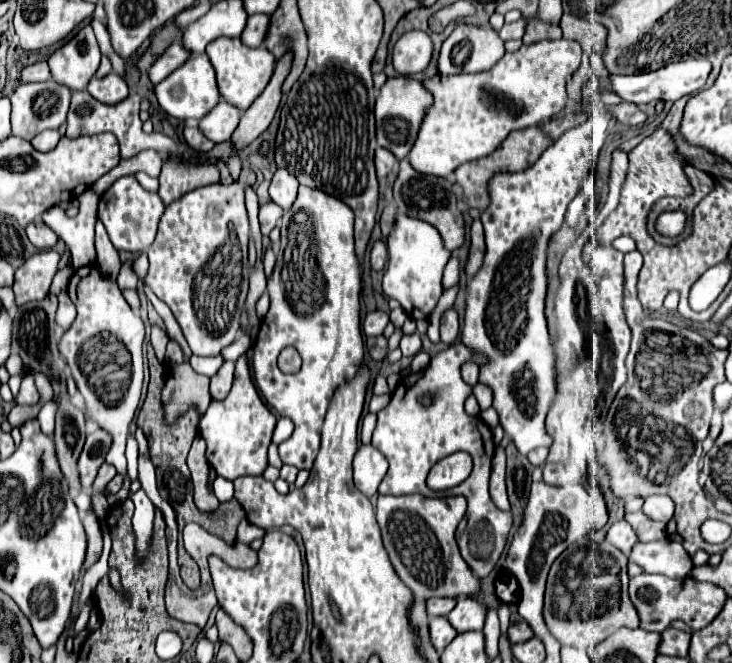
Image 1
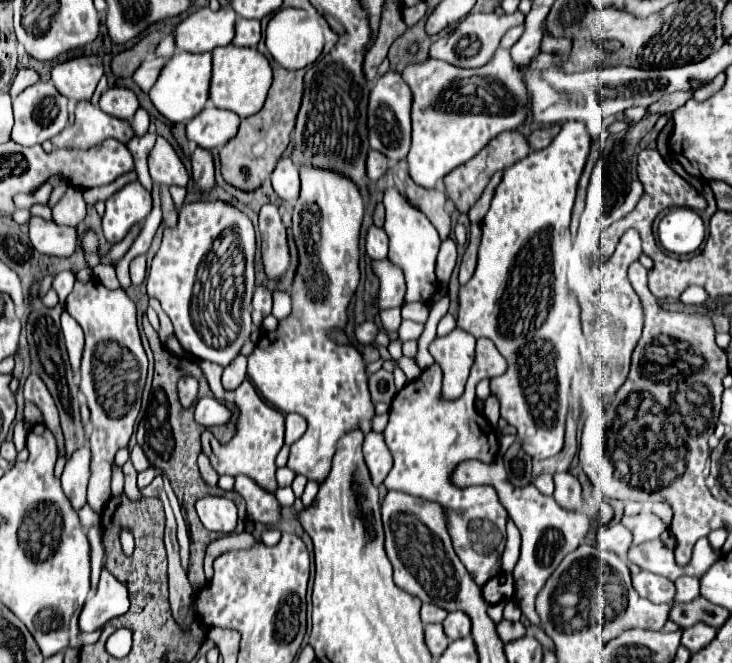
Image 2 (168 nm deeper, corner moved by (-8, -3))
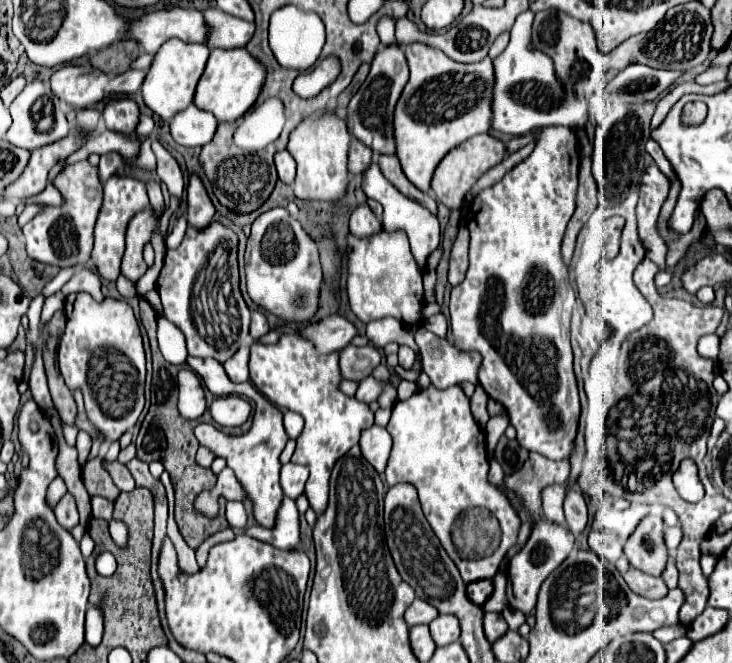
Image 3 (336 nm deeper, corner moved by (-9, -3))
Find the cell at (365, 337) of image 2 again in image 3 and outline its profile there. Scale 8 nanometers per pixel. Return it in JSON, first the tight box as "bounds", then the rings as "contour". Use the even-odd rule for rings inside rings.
{"bounds":[299,316,357,354],"contour":[[[329,316],[325,320],[311,322],[299,334],[311,340],[319,352],[331,354],[335,350],[343,350],[345,346],[349,346],[351,340],[357,336],[357,328],[343,316]]]}

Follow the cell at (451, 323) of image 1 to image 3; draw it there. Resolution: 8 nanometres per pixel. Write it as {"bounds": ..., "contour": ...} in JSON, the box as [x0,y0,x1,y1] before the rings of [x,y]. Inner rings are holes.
{"bounds":[415,328,481,388],"contour":[[[419,328],[415,342],[421,350],[423,372],[437,388],[449,388],[459,382],[477,384],[477,372],[481,366],[481,354],[471,350],[459,350],[451,338],[439,338],[433,332]]]}

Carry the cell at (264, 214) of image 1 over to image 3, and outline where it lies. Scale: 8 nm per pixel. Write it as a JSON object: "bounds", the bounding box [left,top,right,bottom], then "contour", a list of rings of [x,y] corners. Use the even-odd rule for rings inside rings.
{"bounds":[245,208,321,324],"contour":[[[271,208],[255,218],[245,250],[245,274],[251,300],[279,318],[303,324],[317,312],[321,284],[319,250],[285,208]]]}

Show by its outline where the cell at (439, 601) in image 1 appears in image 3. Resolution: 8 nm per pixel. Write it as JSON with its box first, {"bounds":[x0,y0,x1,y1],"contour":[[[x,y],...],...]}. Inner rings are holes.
{"bounds":[405,600,439,626],"contour":[[[415,600],[413,604],[411,604],[411,608],[407,608],[407,612],[405,612],[405,620],[407,620],[407,624],[409,626],[417,626],[417,624],[429,624],[431,620],[435,620],[439,616],[439,612],[431,606],[431,604],[427,604],[425,600]]]}

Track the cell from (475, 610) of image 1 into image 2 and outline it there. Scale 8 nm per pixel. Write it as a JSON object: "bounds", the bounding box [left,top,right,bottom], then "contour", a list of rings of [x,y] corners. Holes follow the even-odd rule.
{"bounds":[442,612,470,640],"contour":[[[450,612],[446,616],[446,620],[442,622],[442,626],[444,626],[444,634],[450,640],[470,636],[470,618],[466,614],[462,614],[462,612]]]}

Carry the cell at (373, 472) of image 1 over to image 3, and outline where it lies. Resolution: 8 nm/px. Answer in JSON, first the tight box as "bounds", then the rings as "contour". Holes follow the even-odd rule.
{"bounds":[359,426,391,474],"contour":[[[371,426],[369,430],[363,430],[359,446],[361,446],[363,456],[369,460],[369,464],[379,474],[383,474],[383,470],[387,466],[387,460],[389,460],[389,452],[391,452],[389,432],[381,426]]]}

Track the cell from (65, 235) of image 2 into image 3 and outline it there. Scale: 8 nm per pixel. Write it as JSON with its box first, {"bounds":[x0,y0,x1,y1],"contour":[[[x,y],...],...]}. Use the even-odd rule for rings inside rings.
{"bounds":[23,160,103,268],"contour":[[[87,160],[71,164],[57,174],[53,184],[65,196],[65,204],[61,208],[45,206],[45,210],[39,216],[35,216],[31,222],[23,226],[23,234],[27,240],[27,254],[33,260],[55,264],[59,268],[87,264],[93,248],[93,226],[103,200],[103,184],[99,182],[97,168],[93,168]]]}

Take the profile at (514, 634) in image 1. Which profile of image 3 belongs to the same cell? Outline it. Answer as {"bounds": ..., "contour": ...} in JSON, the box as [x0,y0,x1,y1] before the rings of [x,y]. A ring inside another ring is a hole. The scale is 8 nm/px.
{"bounds":[483,612,509,642],"contour":[[[489,612],[483,618],[483,628],[485,628],[485,636],[489,642],[497,642],[509,630],[501,614],[489,614]]]}

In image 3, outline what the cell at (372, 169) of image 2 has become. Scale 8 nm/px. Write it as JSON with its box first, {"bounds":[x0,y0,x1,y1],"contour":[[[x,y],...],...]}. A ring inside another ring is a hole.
{"bounds":[349,140,373,174],"contour":[[[353,140],[349,148],[349,172],[363,174],[363,170],[369,168],[371,162],[373,162],[373,150],[369,150],[359,140]]]}

